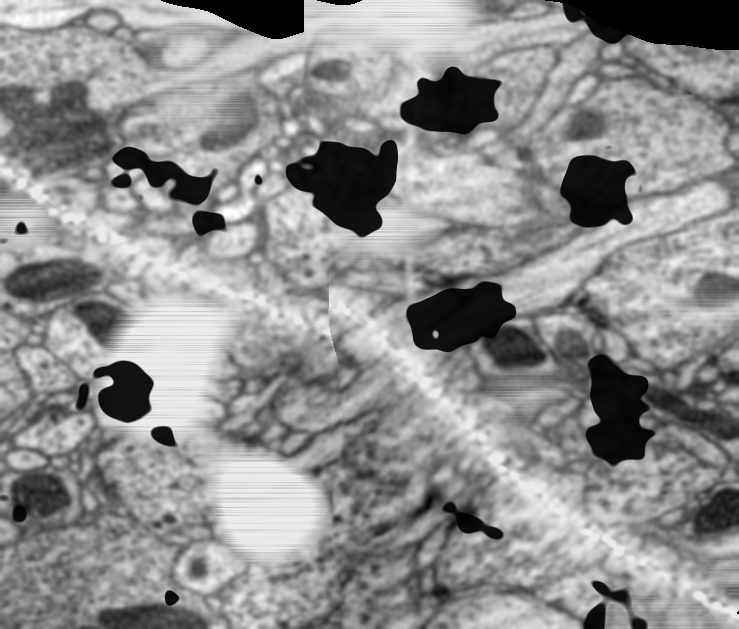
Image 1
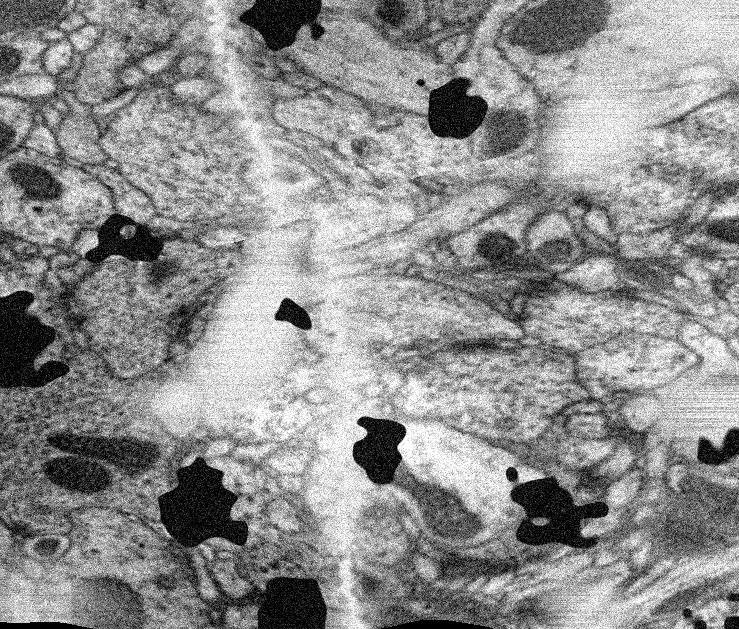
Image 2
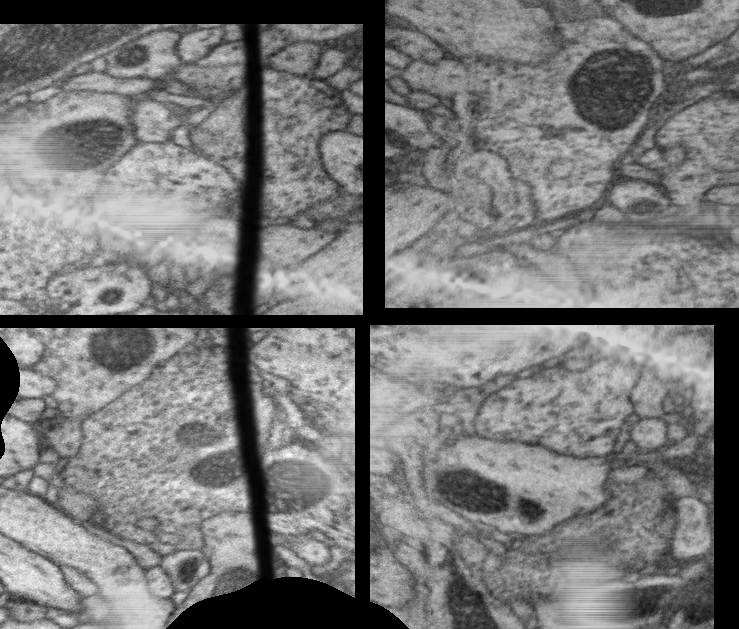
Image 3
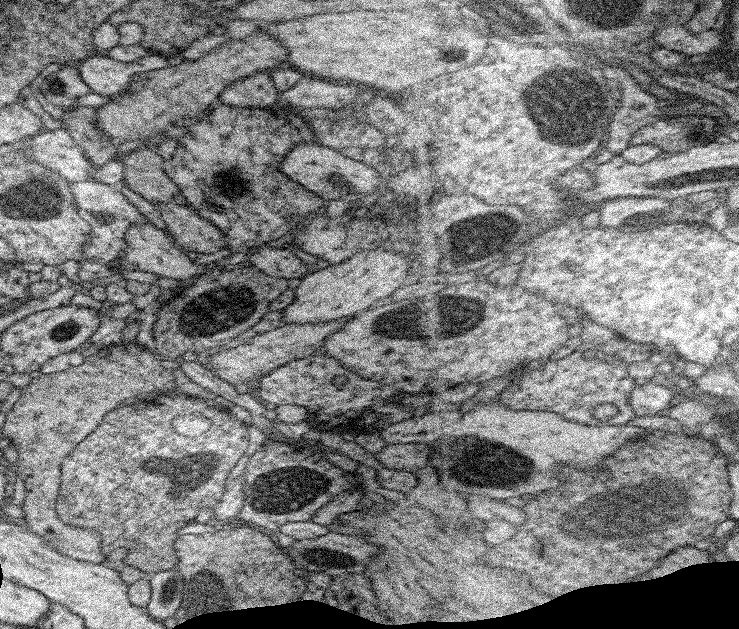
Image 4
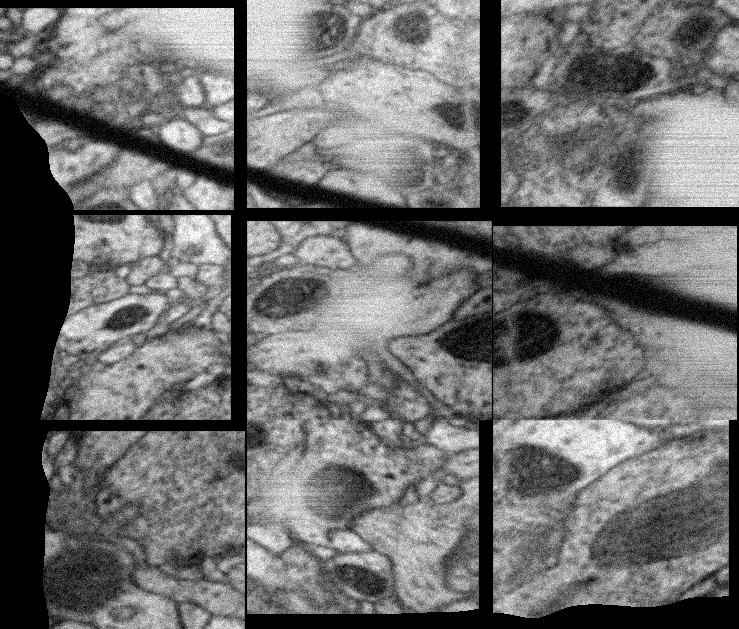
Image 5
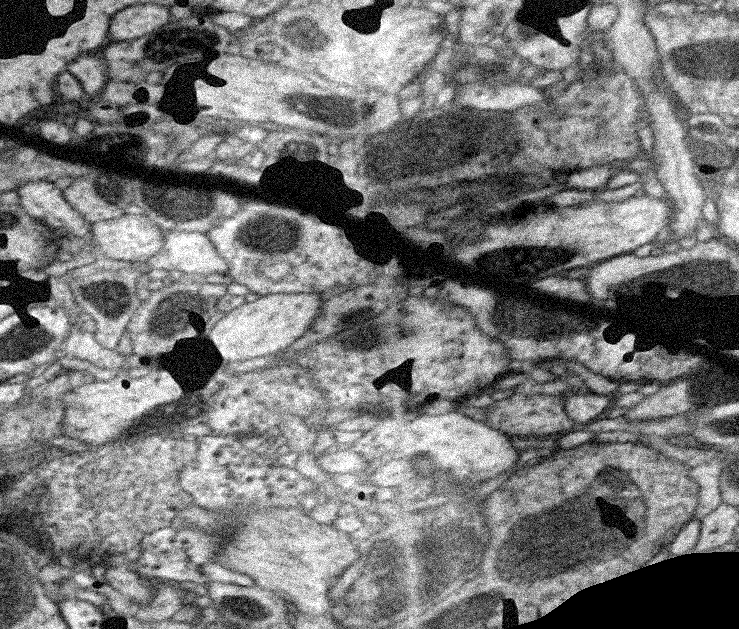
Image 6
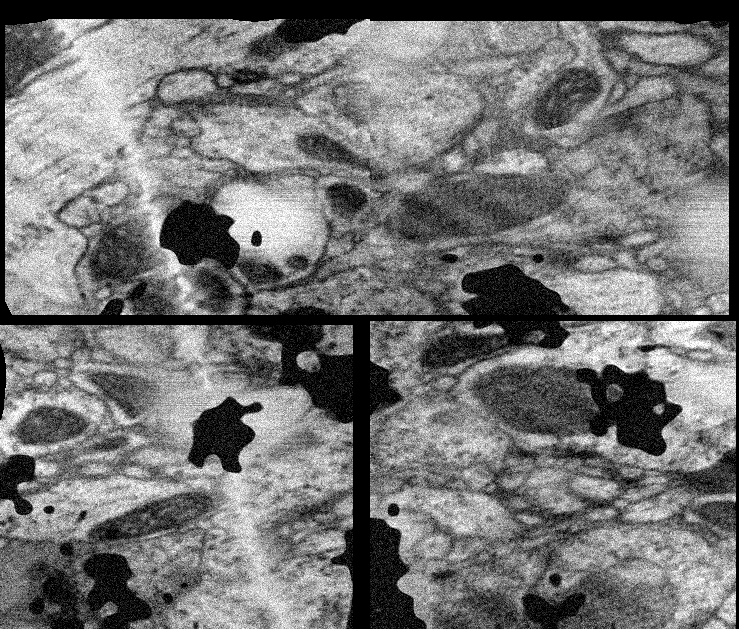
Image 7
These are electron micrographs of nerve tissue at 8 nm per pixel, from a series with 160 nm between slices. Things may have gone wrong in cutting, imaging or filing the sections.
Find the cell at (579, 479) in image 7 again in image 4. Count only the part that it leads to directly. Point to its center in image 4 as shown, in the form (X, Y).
(651, 398)

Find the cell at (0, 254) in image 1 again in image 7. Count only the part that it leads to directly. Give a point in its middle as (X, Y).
(32, 330)

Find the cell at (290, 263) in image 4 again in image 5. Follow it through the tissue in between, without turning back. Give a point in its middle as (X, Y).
(328, 252)

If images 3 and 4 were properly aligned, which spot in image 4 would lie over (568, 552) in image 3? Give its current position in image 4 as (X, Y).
(610, 518)

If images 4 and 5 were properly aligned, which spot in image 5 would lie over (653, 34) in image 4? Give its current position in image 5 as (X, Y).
(732, 63)

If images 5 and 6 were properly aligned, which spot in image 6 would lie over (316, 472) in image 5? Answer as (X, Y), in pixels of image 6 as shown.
(210, 525)

